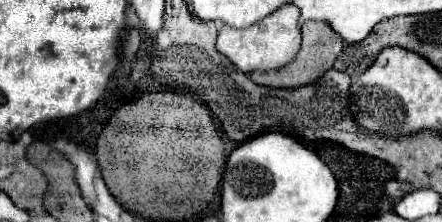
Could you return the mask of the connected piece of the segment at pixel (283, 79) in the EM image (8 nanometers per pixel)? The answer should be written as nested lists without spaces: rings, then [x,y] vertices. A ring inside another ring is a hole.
[[[306,22],[302,24],[302,50],[294,62],[288,66],[274,70],[274,72],[252,72],[250,78],[256,84],[270,86],[270,88],[302,88],[310,82],[316,82],[326,70],[334,68],[334,62],[342,50],[342,38],[326,24],[326,22]]]

